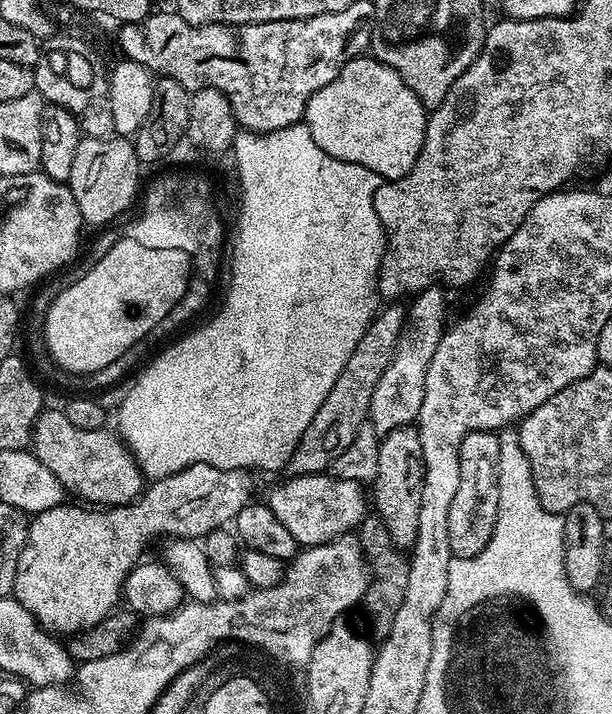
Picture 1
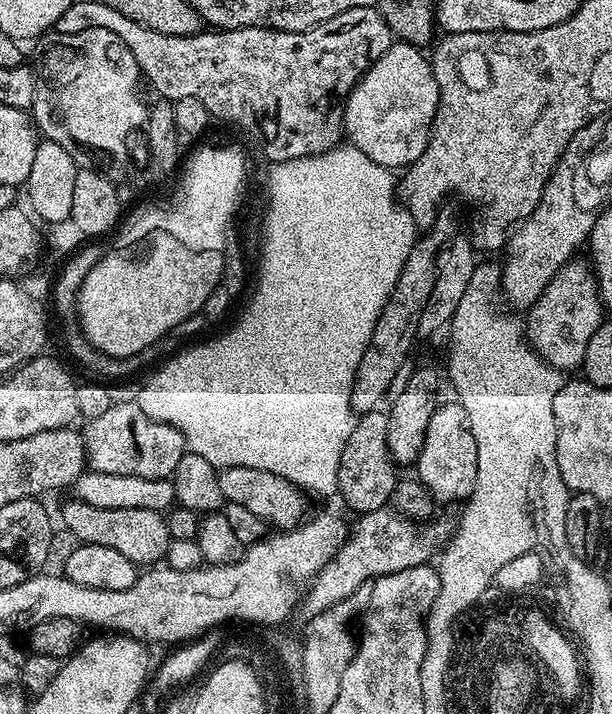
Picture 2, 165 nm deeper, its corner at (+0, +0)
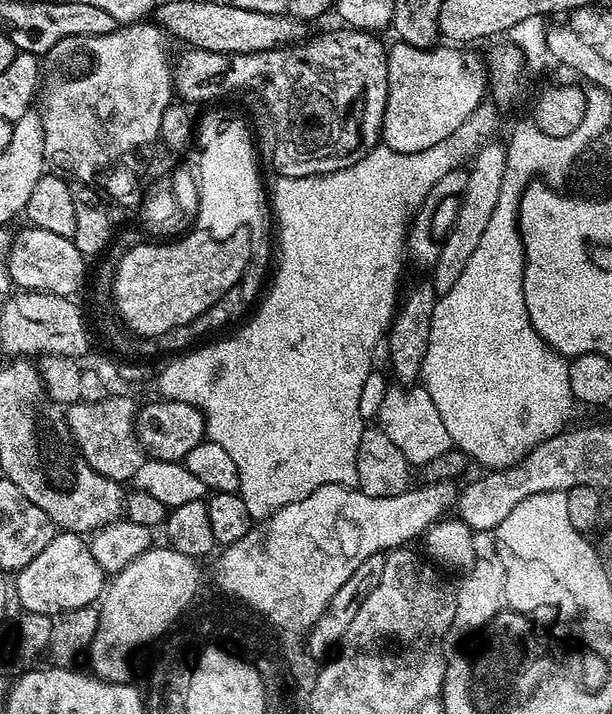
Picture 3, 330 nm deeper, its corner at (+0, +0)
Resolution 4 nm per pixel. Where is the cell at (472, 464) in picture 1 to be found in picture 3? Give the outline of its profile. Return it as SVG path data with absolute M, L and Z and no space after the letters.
M412 386L405 390L403 387L389 387L384 393L384 400L381 403L378 415L378 426L402 450L402 454L407 458L409 465L423 466L431 462L432 459L438 458L438 454L446 454L452 447L452 438L446 430L446 422L442 422L442 414L438 414L438 406L430 398L428 389L423 386Z

